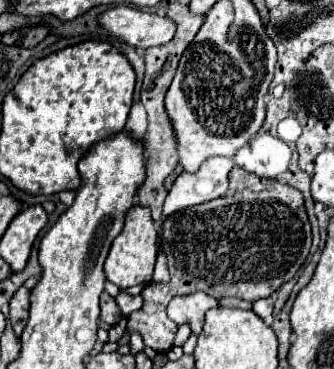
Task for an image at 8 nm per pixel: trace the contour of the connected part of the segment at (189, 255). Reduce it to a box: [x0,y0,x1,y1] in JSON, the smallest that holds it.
[118,166,312,352]

